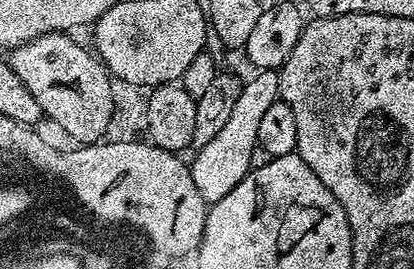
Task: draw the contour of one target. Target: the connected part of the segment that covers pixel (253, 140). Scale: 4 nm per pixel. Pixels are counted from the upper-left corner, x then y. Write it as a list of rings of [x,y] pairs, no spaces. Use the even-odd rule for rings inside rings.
[[[260,69],[250,81],[247,80],[241,87],[239,98],[235,100],[234,109],[227,118],[227,123],[211,138],[207,145],[199,148],[194,155],[194,160],[190,161],[190,172],[195,188],[199,191],[200,197],[208,205],[214,204],[223,198],[224,194],[229,194],[242,180],[243,177],[252,169],[254,160],[253,154],[257,152],[257,140],[259,134],[260,119],[264,112],[271,106],[273,101],[280,97],[280,73],[276,69]]]

